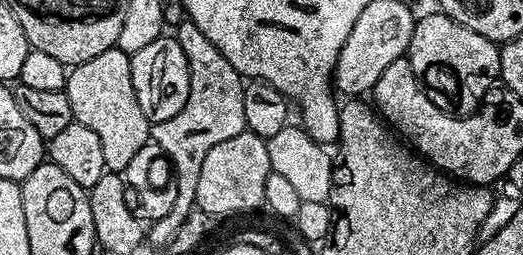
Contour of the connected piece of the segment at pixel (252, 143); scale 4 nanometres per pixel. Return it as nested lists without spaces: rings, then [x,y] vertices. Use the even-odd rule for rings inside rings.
[[[244,130],[237,138],[217,142],[205,162],[201,162],[201,175],[197,177],[195,203],[201,211],[218,218],[231,216],[234,212],[251,212],[265,204],[265,178],[271,173],[267,142],[257,134]]]

